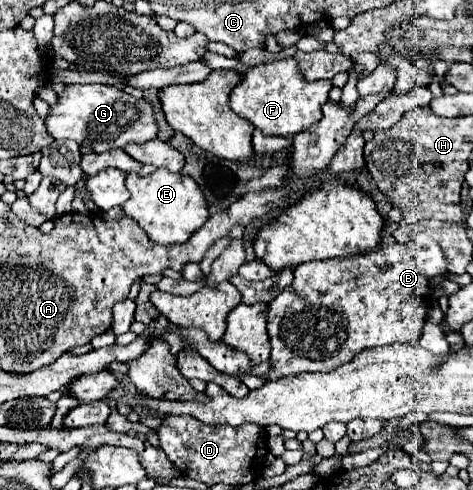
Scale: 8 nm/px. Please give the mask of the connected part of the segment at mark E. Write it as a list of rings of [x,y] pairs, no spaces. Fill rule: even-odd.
[[[157,169],[153,175],[141,177],[135,173],[127,175],[127,189],[131,199],[123,205],[123,211],[133,217],[139,227],[159,245],[177,245],[187,243],[187,239],[207,221],[209,211],[201,189],[183,173],[171,173],[165,169]]]

